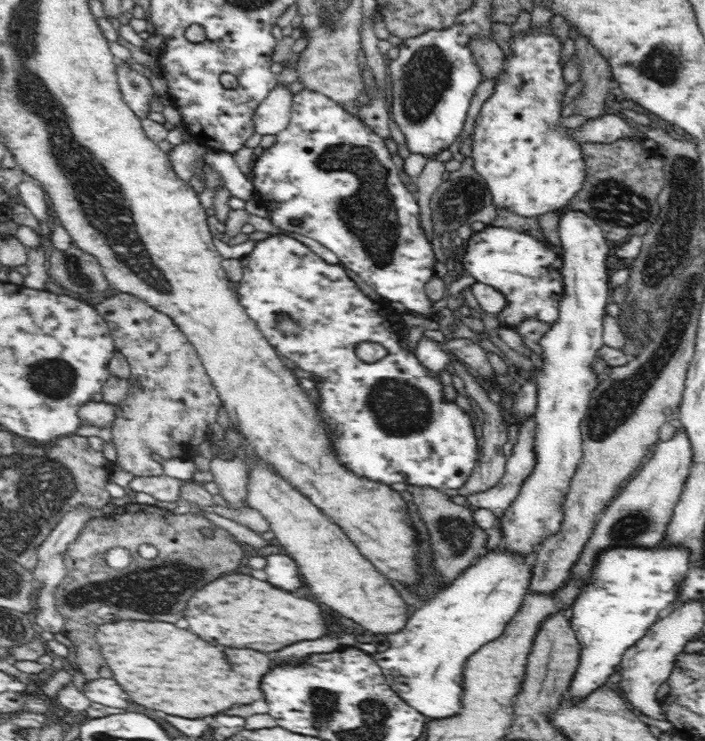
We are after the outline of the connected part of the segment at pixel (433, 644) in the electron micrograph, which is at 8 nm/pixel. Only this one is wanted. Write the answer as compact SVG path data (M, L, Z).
M501 547L494 548L490 552L486 551L472 566L461 572L458 578L444 586L434 598L421 608L412 610L405 624L406 628L384 636L383 640L390 642L390 648L386 652L372 652L372 654L378 666L382 666L382 672L394 693L428 718L440 720L458 714L462 709L462 678L464 678L465 662L481 646L498 638L522 606L523 598L529 592L532 561L533 557L519 552L508 552Z

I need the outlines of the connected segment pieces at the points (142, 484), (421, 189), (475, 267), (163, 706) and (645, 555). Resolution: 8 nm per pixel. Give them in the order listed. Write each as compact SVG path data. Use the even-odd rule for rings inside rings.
M164 474L162 476L134 477L128 486L132 488L133 492L146 492L160 502L180 502L180 488L187 482Z
M429 159L423 171L415 178L418 186L416 193L418 209L420 209L420 227L424 229L426 238L432 238L433 222L431 219L431 208L429 205L431 195L434 194L443 183L442 174L446 171L444 162L437 159ZM432 232L432 234L428 234Z
M487 225L486 230L474 234L468 240L468 248L464 254L464 268L474 276L478 282L498 288L504 292L508 306L498 314L500 327L511 328L526 322L526 318L534 318L547 324L559 320L559 302L562 294L562 258L542 242L534 240L532 236L514 232L508 228Z
M121 620L102 623L96 628L100 653L104 655L113 678L124 692L130 694L132 702L140 706L182 718L204 718L236 704L262 700L260 678L272 666L268 654L258 650L212 646L170 622Z
M683 546L654 548L608 548L594 562L590 582L572 604L571 628L581 647L578 668L569 686L569 700L582 700L614 674L621 658L648 629L672 608L677 600L678 584L686 578L689 550Z

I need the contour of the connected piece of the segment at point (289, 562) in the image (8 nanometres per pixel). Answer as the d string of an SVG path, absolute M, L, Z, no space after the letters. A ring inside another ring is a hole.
M271 554L266 557L263 568L266 582L282 588L286 592L294 592L300 586L301 573L295 560L284 554Z

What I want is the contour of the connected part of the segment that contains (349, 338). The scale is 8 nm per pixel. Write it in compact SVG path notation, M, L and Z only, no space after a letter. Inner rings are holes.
M285 234L270 235L264 240L258 241L256 247L248 256L241 258L243 265L243 276L238 286L238 296L242 302L243 308L248 312L251 320L258 324L260 331L268 339L268 342L274 346L279 355L286 356L297 364L300 370L314 374L314 382L316 380L316 388L320 392L320 400L318 400L318 412L320 418L325 425L333 432L334 444L333 452L336 452L336 458L348 466L348 470L352 470L358 476L370 478L374 482L382 482L382 484L394 484L394 482L404 482L404 484L414 486L429 486L436 490L446 491L447 488L462 488L466 484L466 478L472 474L478 458L480 458L480 446L478 439L474 433L475 419L472 413L462 410L456 401L448 401L443 392L443 385L438 377L434 377L426 366L422 365L415 353L399 345L401 332L390 329L391 322L389 316L383 313L383 304L369 298L356 286L356 282L352 282L346 272L342 270L342 266L338 264L328 264L322 258L316 256L312 250L308 250L302 242L290 238Z

